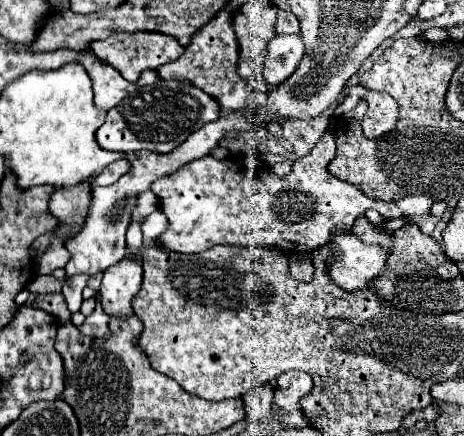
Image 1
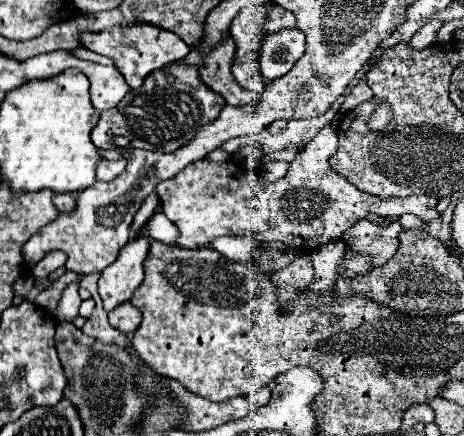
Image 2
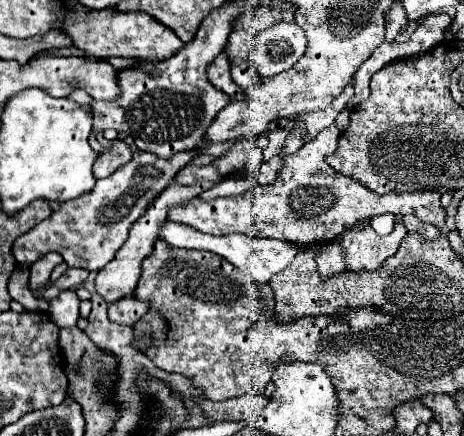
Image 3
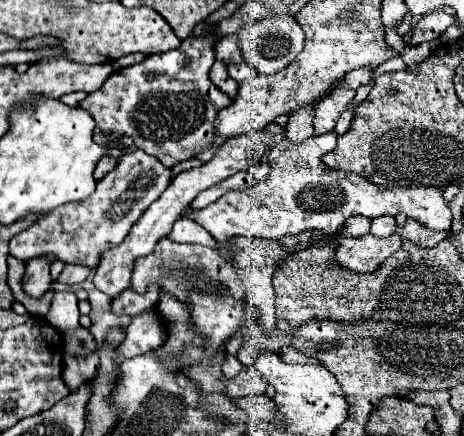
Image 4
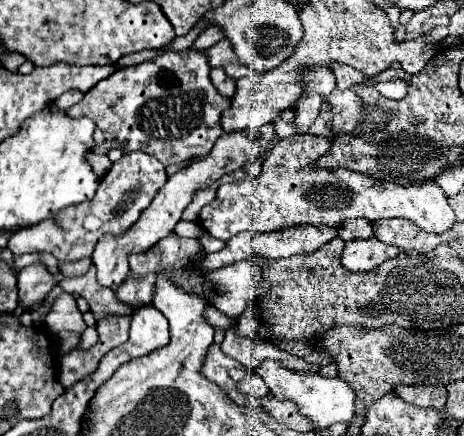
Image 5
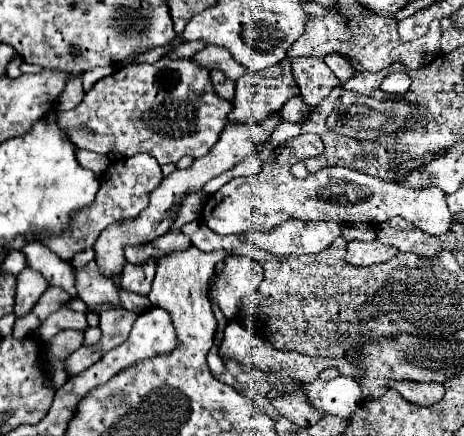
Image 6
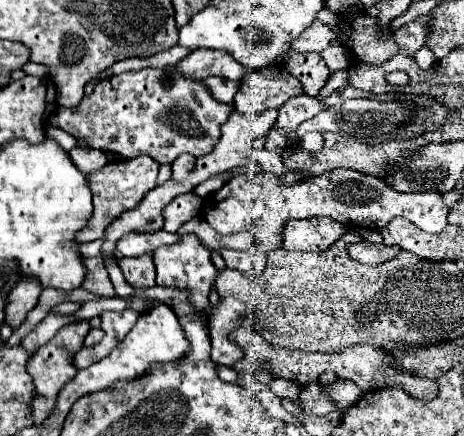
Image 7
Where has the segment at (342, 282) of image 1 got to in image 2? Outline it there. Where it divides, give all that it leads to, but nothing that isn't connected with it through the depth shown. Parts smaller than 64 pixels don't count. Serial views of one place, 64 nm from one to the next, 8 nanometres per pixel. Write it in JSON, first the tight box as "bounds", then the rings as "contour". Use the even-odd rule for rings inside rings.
{"bounds":[338,246,372,278],"contour":[[[346,246],[344,250],[344,260],[342,260],[342,268],[338,272],[340,278],[356,278],[356,276],[364,276],[372,270],[372,260],[368,254],[360,254],[354,248]]]}

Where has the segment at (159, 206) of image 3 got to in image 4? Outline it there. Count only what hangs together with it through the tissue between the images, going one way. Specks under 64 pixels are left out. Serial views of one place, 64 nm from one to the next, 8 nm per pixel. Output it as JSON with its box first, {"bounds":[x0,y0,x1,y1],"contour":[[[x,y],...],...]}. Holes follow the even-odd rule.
{"bounds":[94,132,272,298],"contour":[[[254,132],[254,134],[244,134],[244,136],[230,138],[218,148],[218,152],[214,154],[214,158],[210,162],[206,162],[200,168],[192,168],[192,170],[186,170],[186,172],[180,172],[178,176],[174,176],[170,186],[162,192],[162,196],[158,200],[154,200],[148,206],[148,210],[144,212],[144,216],[140,216],[140,220],[132,226],[132,230],[124,238],[124,242],[114,246],[112,250],[108,250],[102,256],[100,266],[96,268],[96,274],[94,274],[96,288],[100,292],[104,292],[106,296],[110,296],[110,298],[116,298],[120,292],[128,290],[130,288],[130,280],[132,280],[132,264],[140,256],[150,254],[160,238],[168,236],[168,232],[172,230],[174,220],[180,218],[180,212],[184,208],[188,208],[188,204],[198,196],[198,192],[202,192],[202,190],[206,190],[206,188],[210,188],[214,184],[220,184],[222,180],[226,180],[228,176],[232,176],[232,174],[236,174],[240,170],[250,170],[256,164],[260,164],[262,154],[266,152],[266,148],[270,144],[270,138],[272,136],[266,134],[266,132]]]}

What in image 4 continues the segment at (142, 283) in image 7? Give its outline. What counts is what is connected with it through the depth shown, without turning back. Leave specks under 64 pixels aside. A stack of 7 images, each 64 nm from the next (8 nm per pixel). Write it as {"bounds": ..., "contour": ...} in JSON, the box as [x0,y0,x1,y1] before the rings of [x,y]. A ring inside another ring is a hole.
{"bounds":[112,284,160,318],"contour":[[[156,284],[152,288],[148,288],[146,294],[138,294],[134,290],[122,292],[112,300],[112,311],[117,315],[126,314],[131,318],[138,316],[144,310],[152,310],[156,306],[158,292],[160,292],[160,288],[156,288]]]}

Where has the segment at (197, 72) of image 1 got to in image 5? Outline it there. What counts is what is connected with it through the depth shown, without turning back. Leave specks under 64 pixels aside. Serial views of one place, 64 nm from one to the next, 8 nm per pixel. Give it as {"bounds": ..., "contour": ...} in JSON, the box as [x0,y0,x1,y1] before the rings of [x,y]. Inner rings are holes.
{"bounds":[210,68,236,98],"contour":[[[212,68],[212,70],[210,70],[210,80],[212,80],[212,84],[218,88],[218,92],[220,92],[222,96],[228,96],[228,98],[234,96],[234,92],[236,92],[236,82],[234,82],[230,76],[226,76],[226,72],[224,72],[222,68]]]}

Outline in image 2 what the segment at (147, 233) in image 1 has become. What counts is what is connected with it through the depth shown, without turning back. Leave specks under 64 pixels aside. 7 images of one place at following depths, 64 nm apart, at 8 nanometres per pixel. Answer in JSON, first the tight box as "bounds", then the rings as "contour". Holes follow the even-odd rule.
{"bounds":[146,212,178,244],"contour":[[[156,212],[146,222],[146,232],[152,240],[160,240],[164,244],[174,244],[176,236],[178,236],[178,228],[174,228],[174,224],[162,212]]]}

